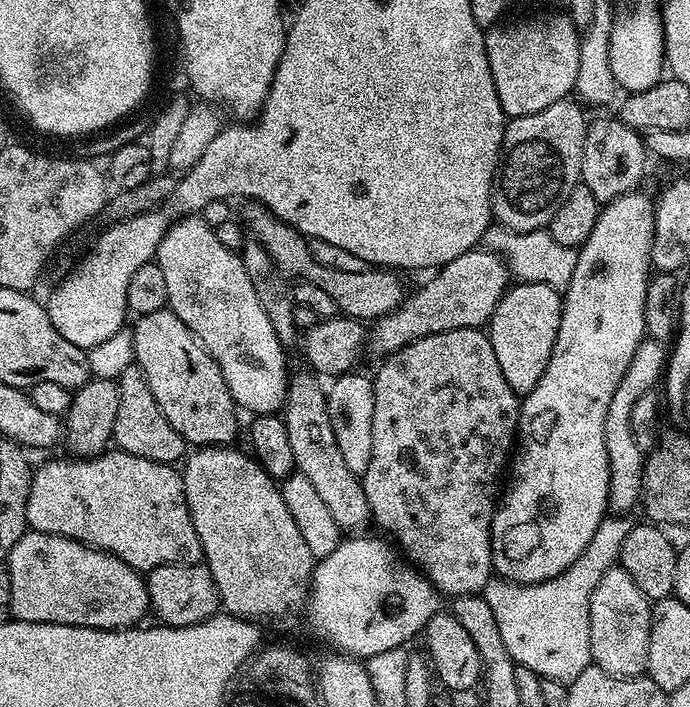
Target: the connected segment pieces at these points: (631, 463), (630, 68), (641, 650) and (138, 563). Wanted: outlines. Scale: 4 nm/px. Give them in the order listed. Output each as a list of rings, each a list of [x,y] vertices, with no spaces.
[[[646,338],[634,350],[634,358],[630,366],[626,366],[626,374],[622,374],[622,382],[618,382],[618,390],[614,390],[614,398],[610,398],[610,410],[606,410],[606,454],[608,455],[608,507],[613,513],[628,514],[631,508],[642,500],[642,474],[644,473],[645,453],[638,446],[630,426],[630,414],[634,412],[634,402],[642,398],[642,394],[653,391],[661,383],[665,375],[666,348],[659,340]]]
[[[636,4],[625,16],[617,15],[610,34],[610,70],[625,93],[641,92],[654,86],[665,75],[664,31],[660,9],[653,4]]]
[[[619,566],[607,568],[602,582],[590,598],[590,654],[592,664],[622,678],[634,678],[648,671],[652,604],[644,597],[634,578]]]
[[[105,450],[99,456],[68,460],[48,460],[33,471],[30,498],[26,502],[26,518],[31,531],[58,534],[89,544],[91,548],[100,548],[141,574],[163,564],[201,563],[204,551],[190,518],[184,477],[179,467],[119,450]]]

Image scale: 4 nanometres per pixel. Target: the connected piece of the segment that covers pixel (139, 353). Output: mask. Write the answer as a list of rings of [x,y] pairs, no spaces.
[[[165,306],[162,310],[154,310],[154,314],[146,314],[135,321],[136,328],[131,329],[134,338],[134,363],[146,374],[146,382],[150,382],[150,391],[154,394],[154,402],[162,406],[162,414],[182,434],[189,445],[202,448],[228,446],[236,436],[236,415],[238,409],[230,390],[226,386],[226,378],[222,378],[222,370],[218,370],[218,362],[210,358],[210,354],[200,345],[198,338],[174,314],[171,308]]]

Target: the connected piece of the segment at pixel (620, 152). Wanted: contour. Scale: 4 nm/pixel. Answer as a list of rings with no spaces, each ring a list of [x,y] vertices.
[[[619,118],[596,120],[593,124],[591,121],[585,127],[580,179],[601,206],[639,189],[647,160],[650,160],[650,156],[645,149],[643,135],[637,129],[626,126]]]

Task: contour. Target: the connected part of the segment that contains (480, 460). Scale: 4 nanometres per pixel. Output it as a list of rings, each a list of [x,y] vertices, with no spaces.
[[[479,328],[446,330],[442,334],[430,334],[426,338],[418,338],[402,350],[391,353],[385,360],[388,361],[377,370],[376,376],[374,375],[372,380],[372,389],[374,390],[374,450],[370,450],[370,466],[366,466],[366,470],[362,474],[364,489],[366,490],[366,502],[372,511],[375,527],[385,528],[389,532],[387,535],[399,545],[402,552],[402,547],[404,547],[405,553],[403,552],[403,555],[436,587],[436,591],[445,597],[455,598],[483,593],[488,581],[494,576],[492,519],[498,507],[498,493],[502,488],[500,475],[503,472],[505,475],[506,465],[514,452],[514,441],[518,436],[521,397],[517,396],[514,390],[510,390],[510,386],[502,374],[502,366],[498,366],[498,358],[494,358],[494,346],[488,341],[487,331]]]

